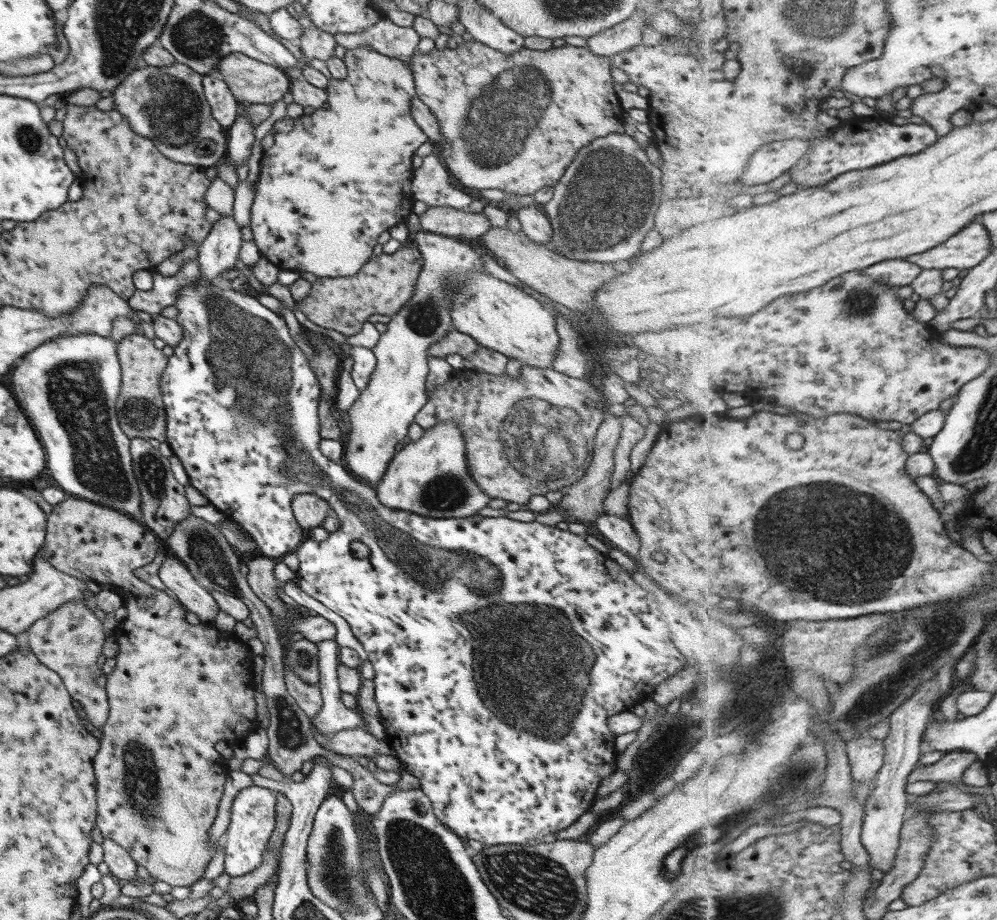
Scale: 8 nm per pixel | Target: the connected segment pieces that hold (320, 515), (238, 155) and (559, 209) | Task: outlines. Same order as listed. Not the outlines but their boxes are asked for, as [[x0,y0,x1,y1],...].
[[291,494,330,528],[227,116,256,164],[541,132,662,263]]

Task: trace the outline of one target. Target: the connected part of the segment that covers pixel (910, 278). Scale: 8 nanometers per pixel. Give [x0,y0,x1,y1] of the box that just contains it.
[865,259,922,286]

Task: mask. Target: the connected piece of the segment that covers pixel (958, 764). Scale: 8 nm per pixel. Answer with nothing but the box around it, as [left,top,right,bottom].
[909,751,981,784]

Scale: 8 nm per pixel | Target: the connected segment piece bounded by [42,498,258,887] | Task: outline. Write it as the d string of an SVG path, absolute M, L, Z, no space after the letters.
M68 498L54 506L54 510L48 516L48 532L46 532L46 544L42 548L42 556L46 556L47 561L60 572L66 572L68 576L75 576L78 580L93 581L104 589L112 590L122 595L124 606L128 612L127 617L120 623L114 632L119 644L116 654L115 668L110 675L107 675L106 693L109 702L109 716L106 723L101 728L102 737L98 754L94 757L93 767L96 775L96 800L97 800L97 819L95 824L100 830L103 838L111 838L122 848L130 853L136 864L144 866L151 876L162 882L167 882L172 886L190 887L194 882L202 879L204 870L214 854L218 850L219 844L214 847L208 843L208 836L218 805L224 793L224 782L228 773L226 760L216 752L214 745L221 740L226 741L232 746L246 740L246 737L258 729L256 720L257 706L254 700L256 690L254 684L254 674L252 663L254 655L248 649L244 641L240 641L233 631L222 632L214 625L190 624L186 621L185 611L181 604L160 589L150 586L147 582L140 580L135 575L135 570L150 564L156 555L162 550L162 541L141 521L132 519L128 514L117 511L103 505L98 505L88 500L74 500Z

